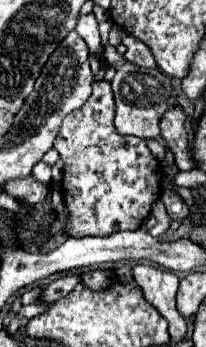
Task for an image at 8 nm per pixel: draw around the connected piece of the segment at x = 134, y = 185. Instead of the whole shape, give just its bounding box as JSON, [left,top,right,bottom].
[54,79,162,237]

